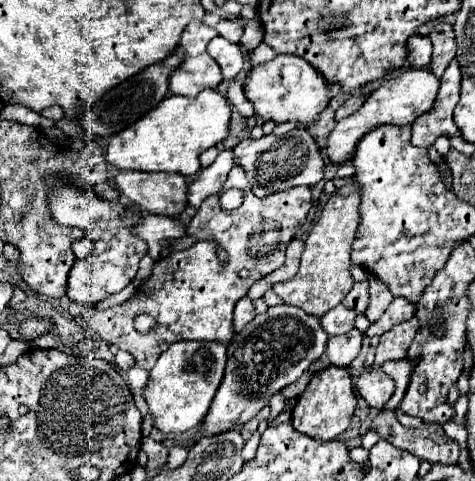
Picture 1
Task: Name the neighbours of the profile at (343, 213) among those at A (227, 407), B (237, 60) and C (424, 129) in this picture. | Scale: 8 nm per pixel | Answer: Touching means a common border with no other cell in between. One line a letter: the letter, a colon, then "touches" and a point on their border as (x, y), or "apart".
A: touches (301, 309)
B: apart
C: apart

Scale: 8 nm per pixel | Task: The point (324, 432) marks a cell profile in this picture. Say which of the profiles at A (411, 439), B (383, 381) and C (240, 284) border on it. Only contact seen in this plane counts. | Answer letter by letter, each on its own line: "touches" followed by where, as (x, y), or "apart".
A: apart
B: touches (355, 388)
C: apart

